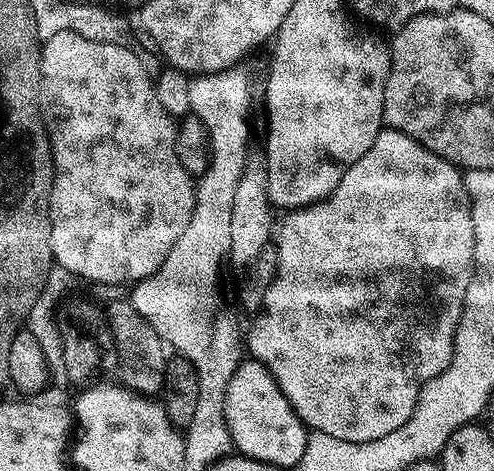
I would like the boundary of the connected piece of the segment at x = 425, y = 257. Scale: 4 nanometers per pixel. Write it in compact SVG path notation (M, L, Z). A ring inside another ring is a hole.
M381 130L374 146L370 146L370 150L366 150L366 154L362 154L362 158L358 158L358 162L354 162L354 166L350 166L346 170L346 174L342 174L342 182L338 182L338 186L334 186L334 190L325 200L319 200L316 204L308 204L305 208L291 209L285 216L288 217L281 224L279 221L278 231L274 236L276 264L274 263L272 281L264 295L264 307L255 313L253 320L256 321L249 328L246 328L247 355L258 361L262 366L266 366L266 370L272 375L274 382L282 390L282 394L288 399L290 406L296 411L296 417L312 432L330 434L330 438L342 438L342 442L374 442L374 438L382 438L384 435L390 434L390 430L398 430L398 426L402 426L402 422L406 422L410 418L410 414L414 414L414 406L418 402L418 394L422 390L422 386L430 378L442 374L442 370L446 370L446 366L450 366L450 358L454 354L454 338L456 337L456 327L460 321L460 315L464 309L466 286L470 286L472 273L476 270L476 235L474 234L470 201L464 191L464 178L461 169L448 160L442 159L438 154L426 150L426 146L414 142L414 138L410 138L406 134Z

